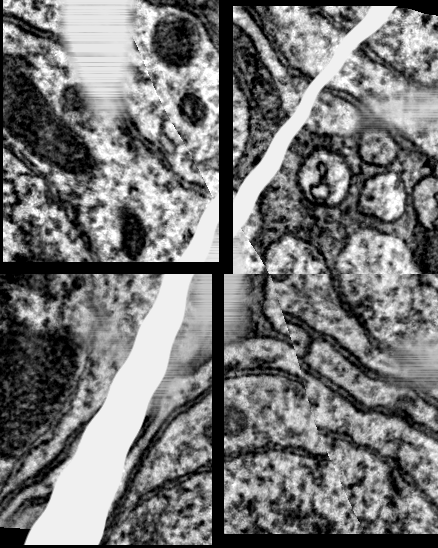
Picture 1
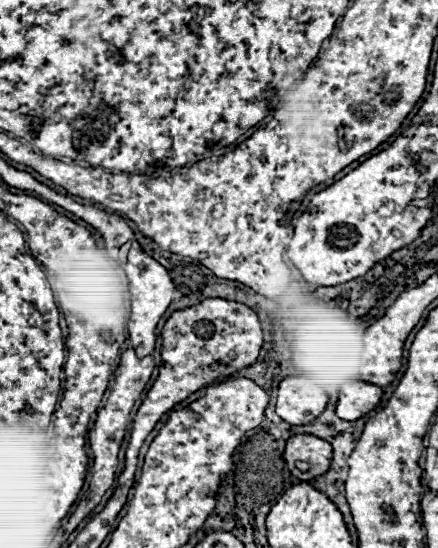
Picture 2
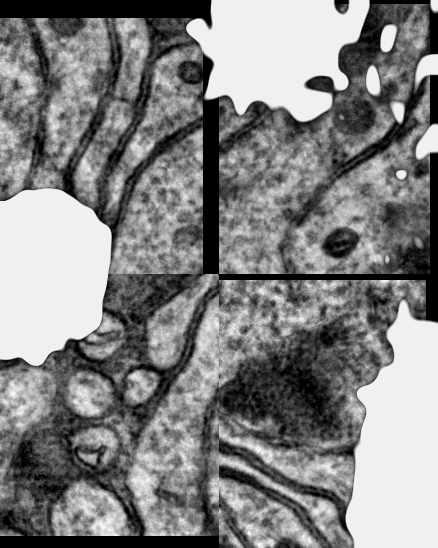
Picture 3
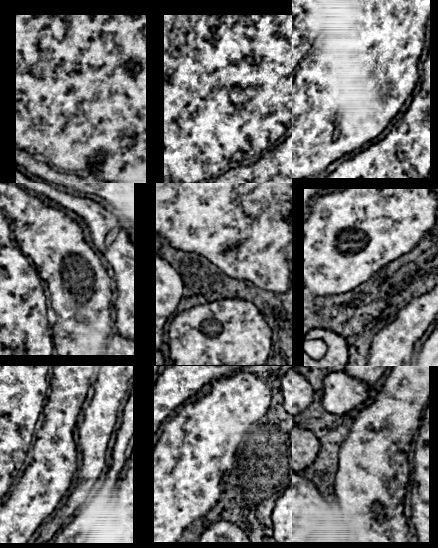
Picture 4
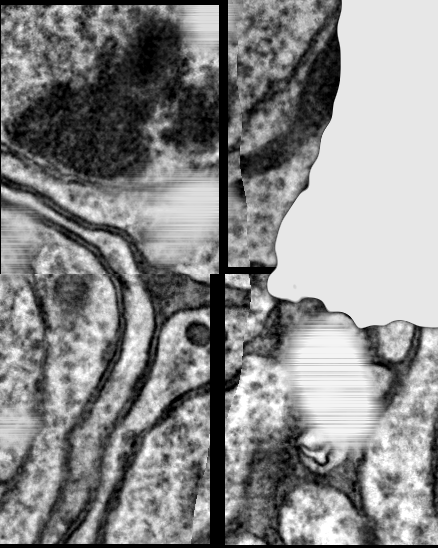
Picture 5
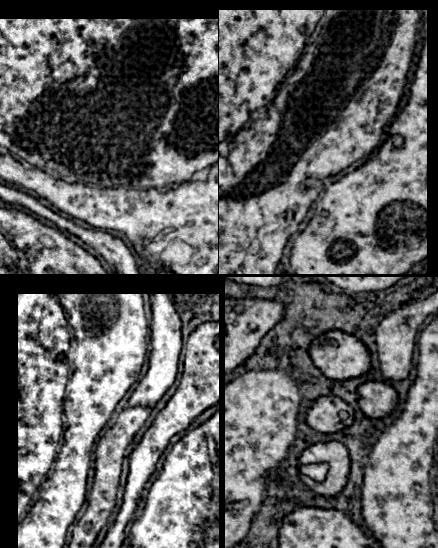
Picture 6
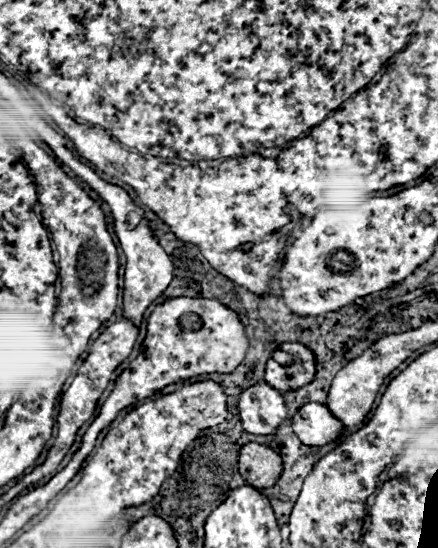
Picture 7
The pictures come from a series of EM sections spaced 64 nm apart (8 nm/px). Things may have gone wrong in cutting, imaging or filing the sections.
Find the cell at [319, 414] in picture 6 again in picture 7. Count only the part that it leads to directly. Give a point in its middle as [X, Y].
[262, 409]

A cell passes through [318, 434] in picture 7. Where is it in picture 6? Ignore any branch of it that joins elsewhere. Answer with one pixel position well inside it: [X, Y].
[377, 400]

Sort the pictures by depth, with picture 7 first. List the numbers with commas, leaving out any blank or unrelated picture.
7, 4, 2, 3, 1, 5, 6

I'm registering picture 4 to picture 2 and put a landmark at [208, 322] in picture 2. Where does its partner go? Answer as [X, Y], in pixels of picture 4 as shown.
[218, 321]

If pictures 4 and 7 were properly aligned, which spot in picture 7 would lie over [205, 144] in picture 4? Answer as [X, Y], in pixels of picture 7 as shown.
[222, 126]

